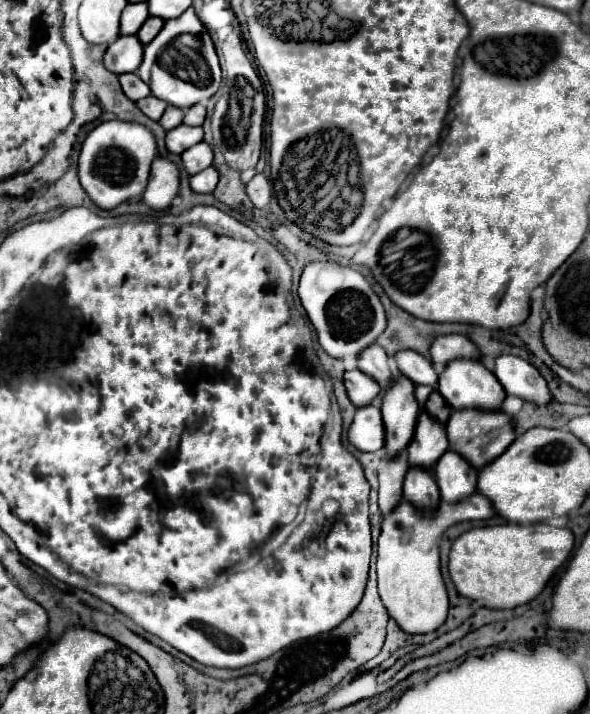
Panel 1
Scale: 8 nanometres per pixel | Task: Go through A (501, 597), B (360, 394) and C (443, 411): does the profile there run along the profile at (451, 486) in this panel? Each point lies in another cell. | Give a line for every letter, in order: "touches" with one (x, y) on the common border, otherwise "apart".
A: apart
B: apart
C: apart

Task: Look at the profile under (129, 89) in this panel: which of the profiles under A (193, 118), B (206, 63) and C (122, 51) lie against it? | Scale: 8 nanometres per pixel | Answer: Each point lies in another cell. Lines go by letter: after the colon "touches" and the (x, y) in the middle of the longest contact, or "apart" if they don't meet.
A: apart
B: touches (144, 82)
C: touches (127, 72)

